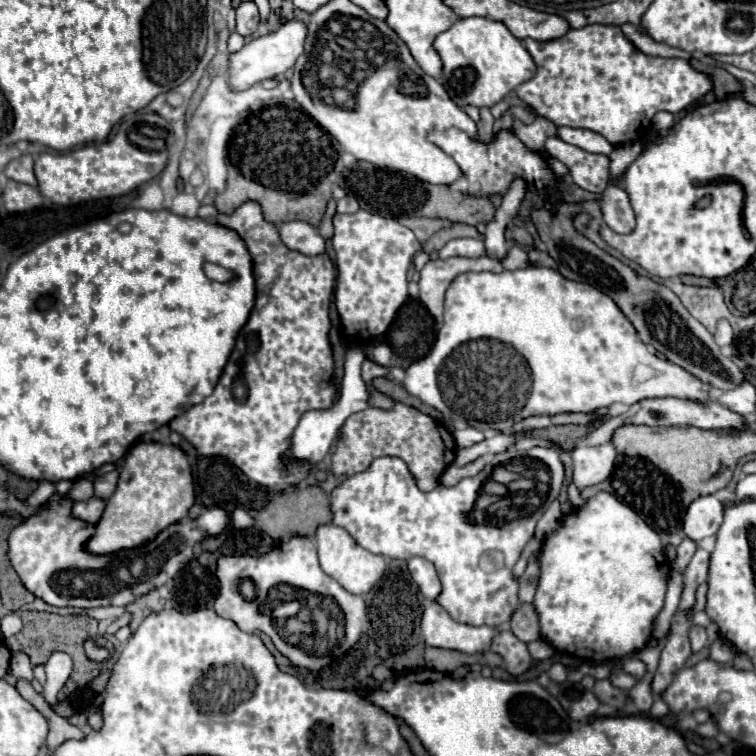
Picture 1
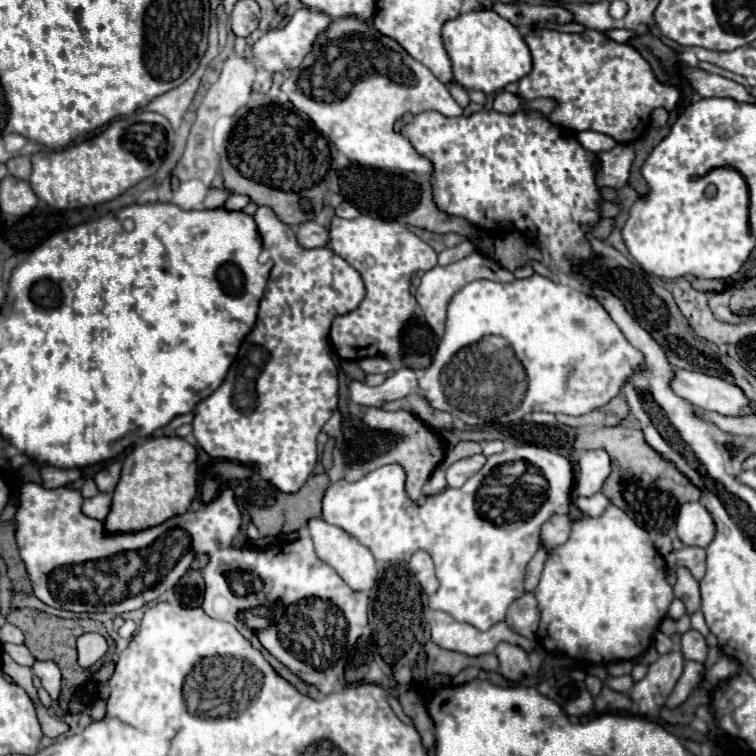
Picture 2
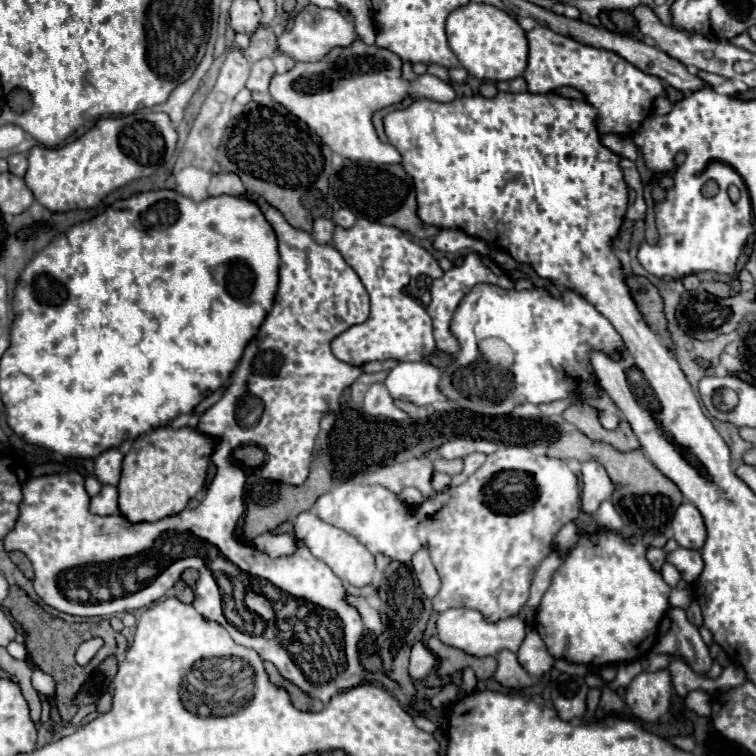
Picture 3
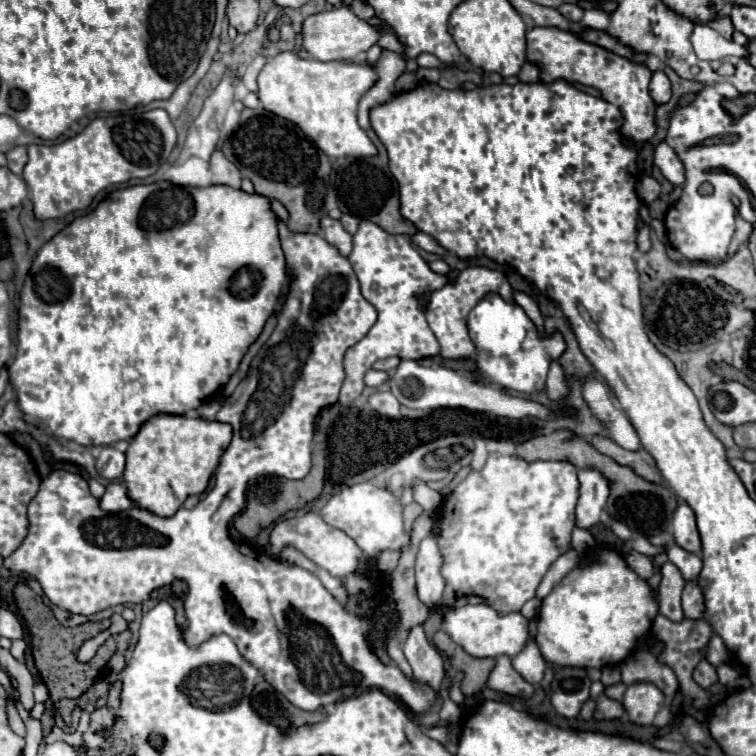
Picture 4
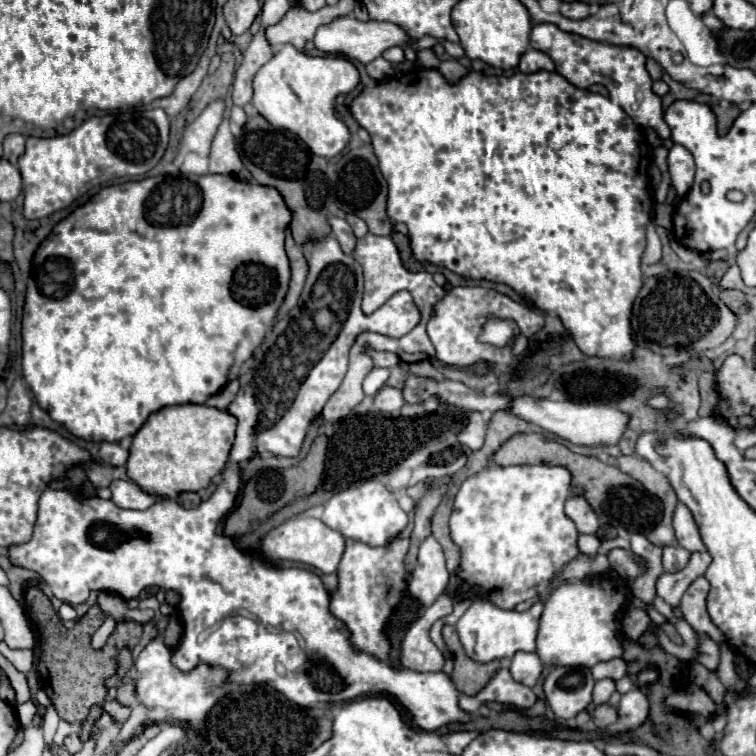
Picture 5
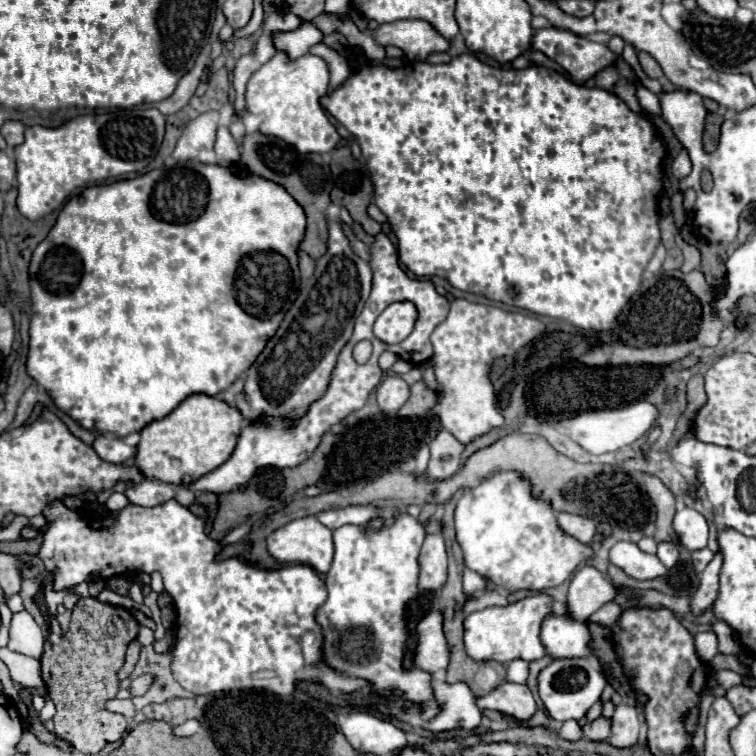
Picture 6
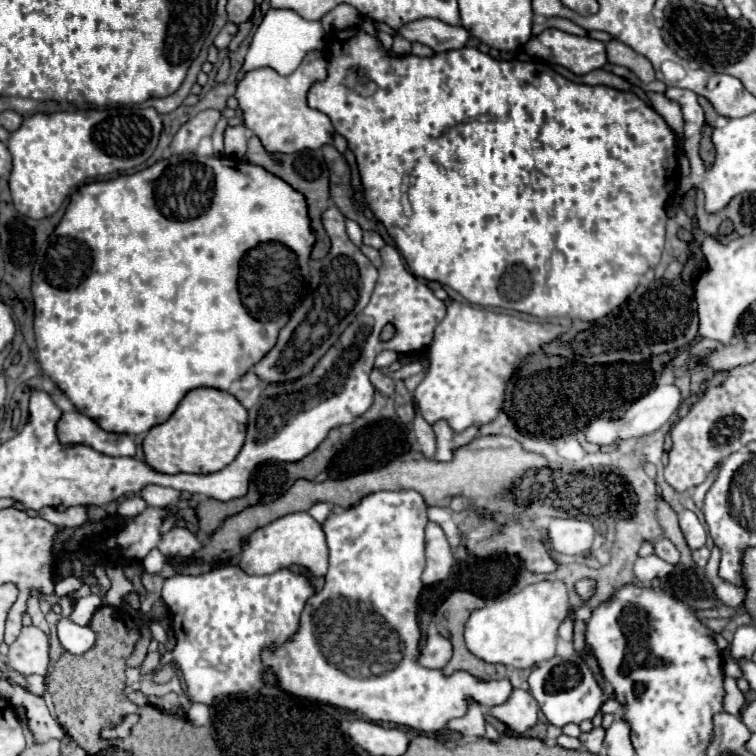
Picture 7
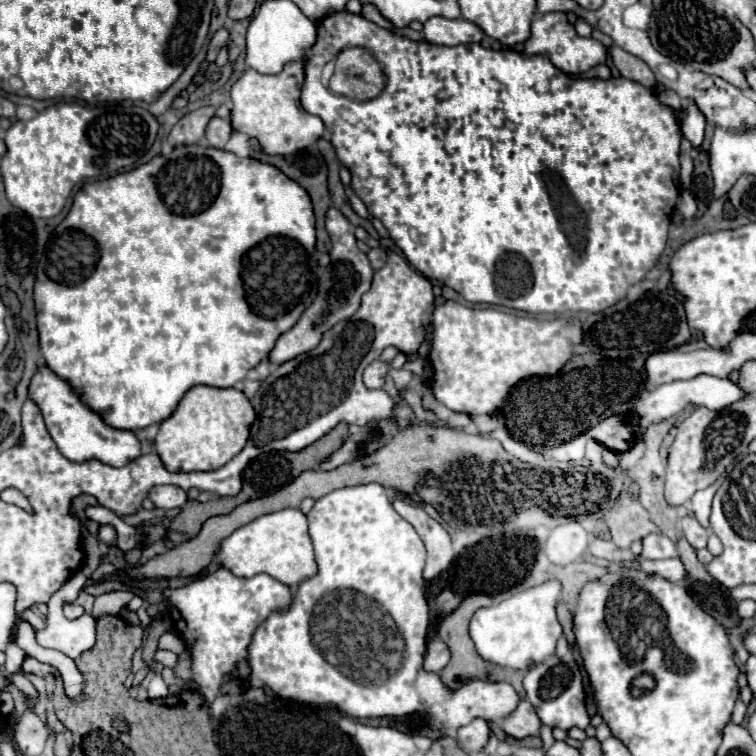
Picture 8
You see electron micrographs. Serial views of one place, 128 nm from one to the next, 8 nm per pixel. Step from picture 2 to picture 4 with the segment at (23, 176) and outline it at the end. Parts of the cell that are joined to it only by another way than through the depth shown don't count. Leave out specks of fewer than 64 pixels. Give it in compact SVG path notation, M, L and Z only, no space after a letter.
M14 146L12 150L6 152L6 158L8 158L8 168L20 176L22 174L22 168L24 168L24 164L28 160L26 146Z

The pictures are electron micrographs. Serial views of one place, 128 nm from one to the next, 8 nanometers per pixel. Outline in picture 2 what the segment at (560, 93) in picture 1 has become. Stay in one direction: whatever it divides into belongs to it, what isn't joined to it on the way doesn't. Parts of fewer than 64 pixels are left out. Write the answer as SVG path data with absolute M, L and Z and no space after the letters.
M530 30L524 40L532 52L532 72L518 82L520 98L524 102L540 96L554 98L558 108L550 114L550 120L556 120L556 124L568 126L574 132L594 130L612 136L616 142L634 142L646 130L650 114L656 106L672 110L680 98L676 86L660 84L656 80L650 64L632 46L618 44L602 32L584 30L582 34L566 34L556 30Z

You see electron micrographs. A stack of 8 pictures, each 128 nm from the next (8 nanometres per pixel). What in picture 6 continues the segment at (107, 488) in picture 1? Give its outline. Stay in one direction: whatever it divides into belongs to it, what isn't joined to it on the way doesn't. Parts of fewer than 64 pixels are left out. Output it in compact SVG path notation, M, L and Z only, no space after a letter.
M96 434L96 440L92 446L102 460L112 462L112 464L122 464L136 454L134 446L128 446L124 444L122 438L110 436L110 434Z

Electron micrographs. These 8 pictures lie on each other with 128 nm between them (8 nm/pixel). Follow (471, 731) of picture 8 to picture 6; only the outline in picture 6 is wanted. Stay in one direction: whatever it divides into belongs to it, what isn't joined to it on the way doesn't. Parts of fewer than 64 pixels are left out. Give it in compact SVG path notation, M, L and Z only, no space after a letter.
M434 680L434 692L436 700L442 704L440 716L436 720L424 724L430 732L444 732L444 730L456 730L466 728L474 730L480 726L482 710L476 706L476 696L472 696L472 690L464 684L446 684L442 680Z

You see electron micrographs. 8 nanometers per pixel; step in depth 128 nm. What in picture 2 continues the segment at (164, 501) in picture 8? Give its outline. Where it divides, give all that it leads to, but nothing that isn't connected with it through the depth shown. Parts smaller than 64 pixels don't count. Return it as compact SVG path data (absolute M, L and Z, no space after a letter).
M100 492L96 494L94 498L88 498L84 500L82 504L82 512L90 518L96 518L96 520L104 520L110 512L110 506L112 506L112 494L108 492Z

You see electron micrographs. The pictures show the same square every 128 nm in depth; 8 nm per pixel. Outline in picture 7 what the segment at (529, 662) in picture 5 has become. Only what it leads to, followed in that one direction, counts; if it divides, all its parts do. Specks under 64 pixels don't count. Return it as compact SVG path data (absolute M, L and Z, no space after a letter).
M380 490L360 498L350 508L330 510L328 518L322 522L326 544L330 548L324 588L306 600L298 630L284 644L268 646L262 650L262 664L274 672L282 690L300 698L340 706L372 722L402 724L420 732L436 732L446 728L450 720L468 712L468 702L492 708L508 700L512 692L508 678L480 680L470 672L460 670L458 680L450 680L442 674L442 670L428 670L418 662L418 596L422 590L420 574L426 566L426 508L428 506L422 496L412 490Z

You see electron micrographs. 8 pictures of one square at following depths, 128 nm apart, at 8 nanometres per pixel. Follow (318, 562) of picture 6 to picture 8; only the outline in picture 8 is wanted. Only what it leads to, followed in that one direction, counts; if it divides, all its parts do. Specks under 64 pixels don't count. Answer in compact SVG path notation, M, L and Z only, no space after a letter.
M284 508L252 520L218 544L214 562L240 578L268 574L286 586L296 586L304 578L316 574L316 560L308 536L306 516L296 508Z

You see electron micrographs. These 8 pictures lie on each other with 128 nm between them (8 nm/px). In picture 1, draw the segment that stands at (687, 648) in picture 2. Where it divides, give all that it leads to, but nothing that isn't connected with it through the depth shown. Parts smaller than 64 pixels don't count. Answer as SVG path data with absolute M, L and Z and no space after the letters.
M692 626L690 628L690 644L692 644L692 652L700 652L706 646L706 630L700 626Z

